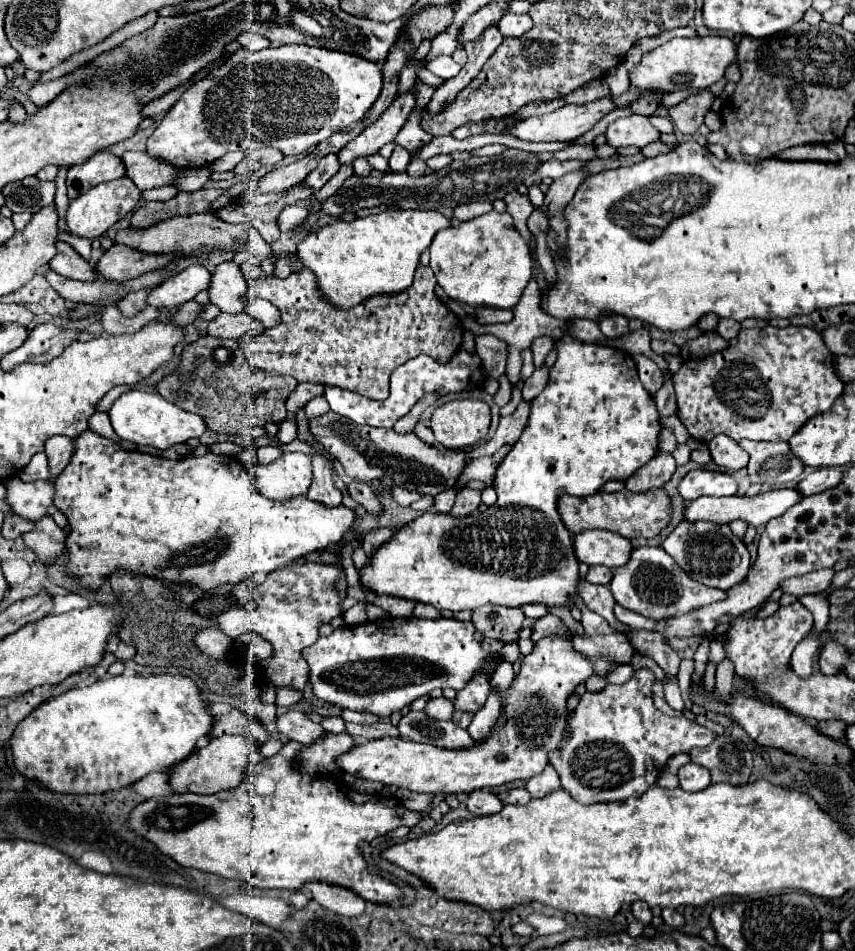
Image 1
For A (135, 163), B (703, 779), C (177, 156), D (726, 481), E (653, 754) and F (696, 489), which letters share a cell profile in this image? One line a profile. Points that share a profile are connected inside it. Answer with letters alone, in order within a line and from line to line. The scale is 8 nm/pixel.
A
B
C
D F
E

